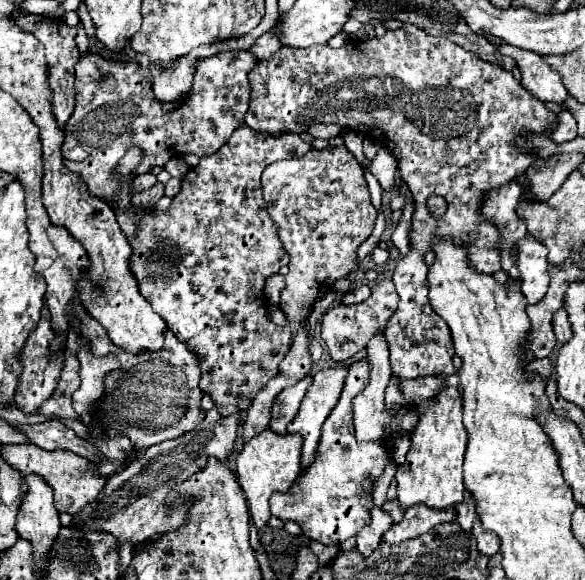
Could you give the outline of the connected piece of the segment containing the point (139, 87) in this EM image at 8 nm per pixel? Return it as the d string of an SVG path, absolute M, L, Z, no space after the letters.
M245 50L199 58L191 90L183 98L163 104L155 98L151 82L137 64L121 64L89 52L83 54L75 66L75 112L65 128L63 164L83 176L93 196L111 198L117 188L111 172L129 146L141 146L143 150L143 160L137 168L139 174L151 172L155 166L165 166L181 154L211 156L243 124L251 98L247 74L255 64L257 58Z

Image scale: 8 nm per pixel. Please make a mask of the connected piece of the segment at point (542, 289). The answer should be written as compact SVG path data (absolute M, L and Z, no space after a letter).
M527 234L519 240L513 260L521 272L521 292L527 298L527 304L537 304L549 288L547 248Z

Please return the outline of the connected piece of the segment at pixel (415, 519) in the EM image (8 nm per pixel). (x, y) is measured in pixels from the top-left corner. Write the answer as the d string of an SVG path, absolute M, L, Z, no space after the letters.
M415 504L415 508L407 508L401 522L393 524L385 534L383 540L389 544L401 544L403 540L417 538L419 534L429 532L433 526L441 522L453 522L455 520L455 508L451 512L431 512L431 508L423 508L423 504Z

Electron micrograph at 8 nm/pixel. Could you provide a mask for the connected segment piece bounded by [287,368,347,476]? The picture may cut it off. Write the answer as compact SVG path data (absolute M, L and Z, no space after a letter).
M325 368L325 370L317 372L313 376L311 390L307 390L307 396L303 398L303 404L301 404L297 416L293 418L291 424L287 424L287 434L299 434L303 438L303 446L301 446L301 472L299 472L299 476L311 466L311 462L317 456L321 426L327 420L327 416L331 414L331 410L335 408L337 400L339 400L339 392L343 390L343 384L345 384L345 374L347 374L347 368Z

